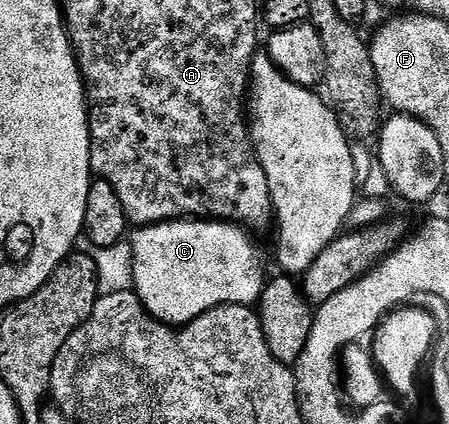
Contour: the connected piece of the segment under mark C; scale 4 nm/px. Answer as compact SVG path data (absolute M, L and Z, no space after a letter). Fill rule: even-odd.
M176 220L174 222L156 222L154 226L140 226L130 235L131 251L133 252L133 280L135 285L133 292L141 300L141 304L146 308L147 313L157 322L172 328L182 328L189 325L193 320L197 320L207 310L212 310L218 306L250 306L254 307L263 294L265 277L263 278L263 258L259 255L259 250L255 247L255 242L242 225L234 222L221 222L218 220Z

